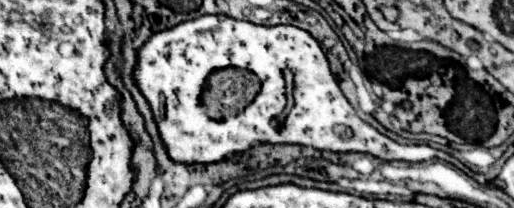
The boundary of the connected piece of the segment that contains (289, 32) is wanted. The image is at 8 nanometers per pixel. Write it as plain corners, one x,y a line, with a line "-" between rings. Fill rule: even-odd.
202,16
196,20
188,20
188,22
180,22
174,28
162,30
162,32
154,32
148,42
138,50
138,58
134,64
134,72
132,72
134,84
138,86
138,90
144,94
146,102
152,108
162,144
168,152
168,156
178,162
178,164
212,164
212,162
222,162
232,154
238,152
246,152
250,150
254,144
300,144
300,146
312,146
316,150
328,150
328,152
364,152
364,154
372,154
380,160
404,160
404,162
426,162
432,158
438,160
446,160
450,164
454,164
456,168
460,168
462,172
466,172
479,184
483,185
483,175
474,173
456,160
454,156
442,152
442,150
434,150
426,144
412,144
412,146
404,146
398,144
394,140
390,140
388,136
380,134
376,128
372,128
370,124
362,122
356,114
356,110
350,106
350,102
344,98
342,90
338,88
328,60
320,48
320,44
304,30
296,28
296,26
256,26
250,22
238,22
234,18
228,16
-
228,66
238,66
238,68
246,68
250,72
254,72
260,82
262,88
258,92
258,96
252,100
252,104
248,104
244,108
244,112
240,112
238,116
230,116
224,120
214,120
210,116
206,116
200,110
200,94
206,82
206,76
212,70
218,68
228,68
-
288,68
294,72
294,108
284,124
282,130
276,130
272,126
274,118
278,118
284,108
286,108
286,88
284,88
284,76
282,70

